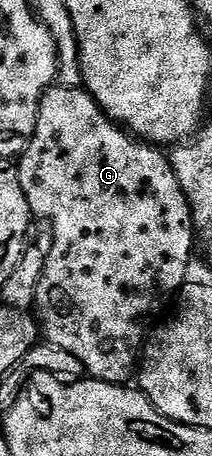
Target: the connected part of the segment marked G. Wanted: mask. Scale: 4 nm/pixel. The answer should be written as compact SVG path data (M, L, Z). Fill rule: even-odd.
M55 86L42 99L38 126L32 139L27 143L25 152L17 161L16 167L20 186L28 198L31 217L38 219L39 216L40 219L47 220L51 228L49 231L52 233L50 257L44 274L40 278L40 286L36 286L33 307L41 331L49 343L68 350L68 354L75 356L93 379L103 380L109 384L125 385L129 381L126 379L133 372L135 375L136 365L139 363L140 353L144 348L142 339L146 336L146 327L153 322L154 315L169 302L170 295L172 295L172 300L182 285L187 283L186 271L190 268L190 255L194 252L196 233L193 214L190 210L190 203L185 198L184 190L181 189L180 182L177 181L176 174L173 172L173 166L170 165L170 157L161 147L139 142L125 127L111 120L89 92L82 88Z

